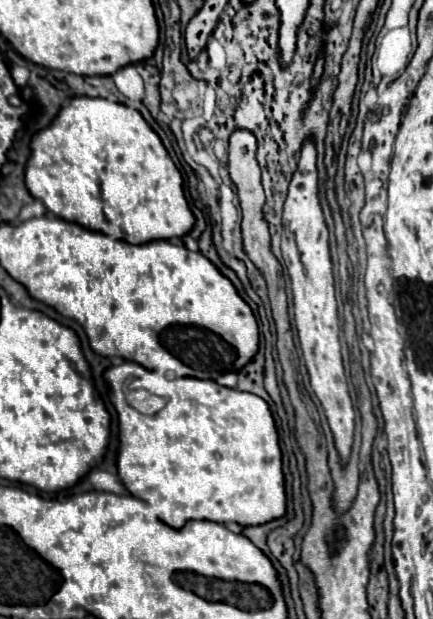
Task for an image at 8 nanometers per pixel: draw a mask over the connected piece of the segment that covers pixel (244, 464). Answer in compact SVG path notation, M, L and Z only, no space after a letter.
M112 366L106 370L104 374L106 384L110 386L110 400L118 412L118 452L116 452L116 468L118 468L118 476L122 480L122 484L126 486L126 490L148 502L154 512L158 514L158 518L162 522L166 522L172 528L182 528L188 520L212 520L212 522L236 522L240 526L254 526L254 524L264 524L270 522L274 518L284 516L286 512L286 494L284 494L284 474L282 474L282 452L278 446L278 434L276 434L276 426L274 426L274 418L270 414L268 404L258 398L256 394L250 392L240 392L236 388L224 388L218 386L212 380L198 380L198 378L180 378L172 382L172 390L168 396L168 404L154 416L144 416L140 412L136 412L132 406L126 404L124 400L124 392L122 392L122 382L126 380L126 374L122 374L120 366Z

